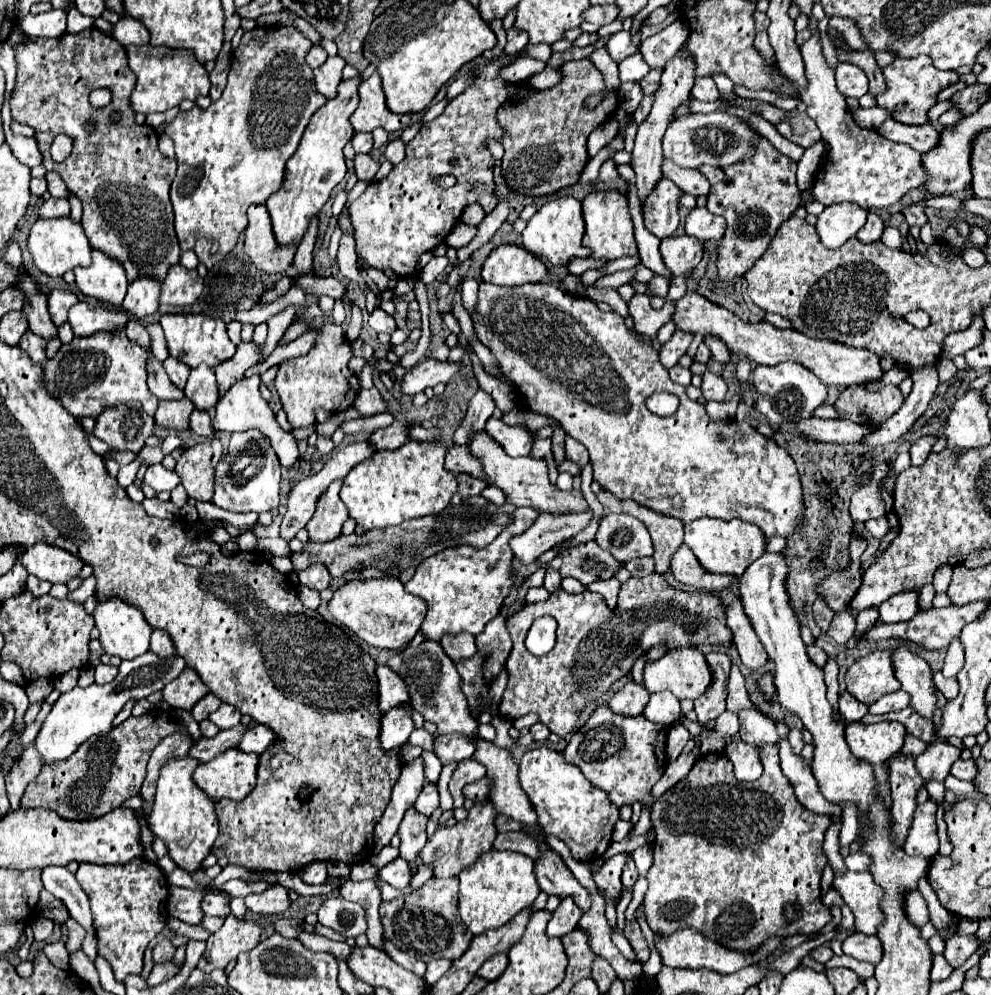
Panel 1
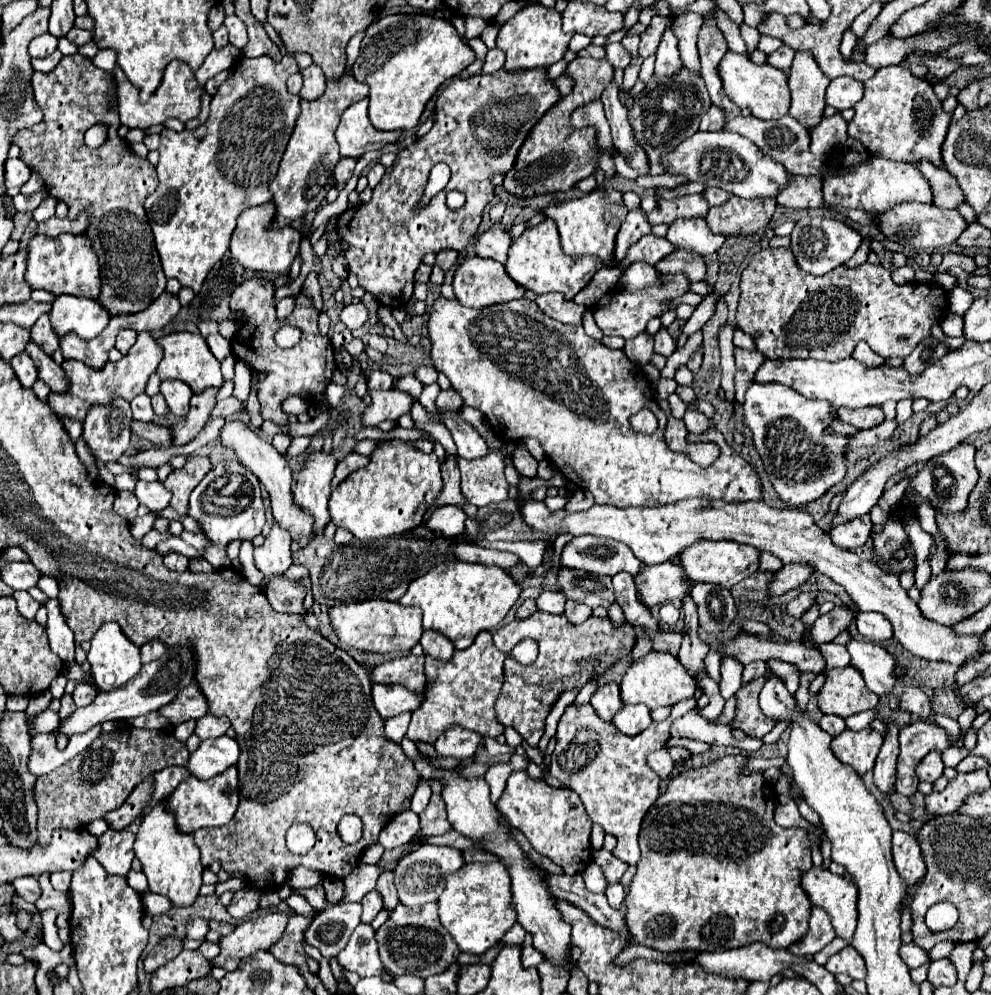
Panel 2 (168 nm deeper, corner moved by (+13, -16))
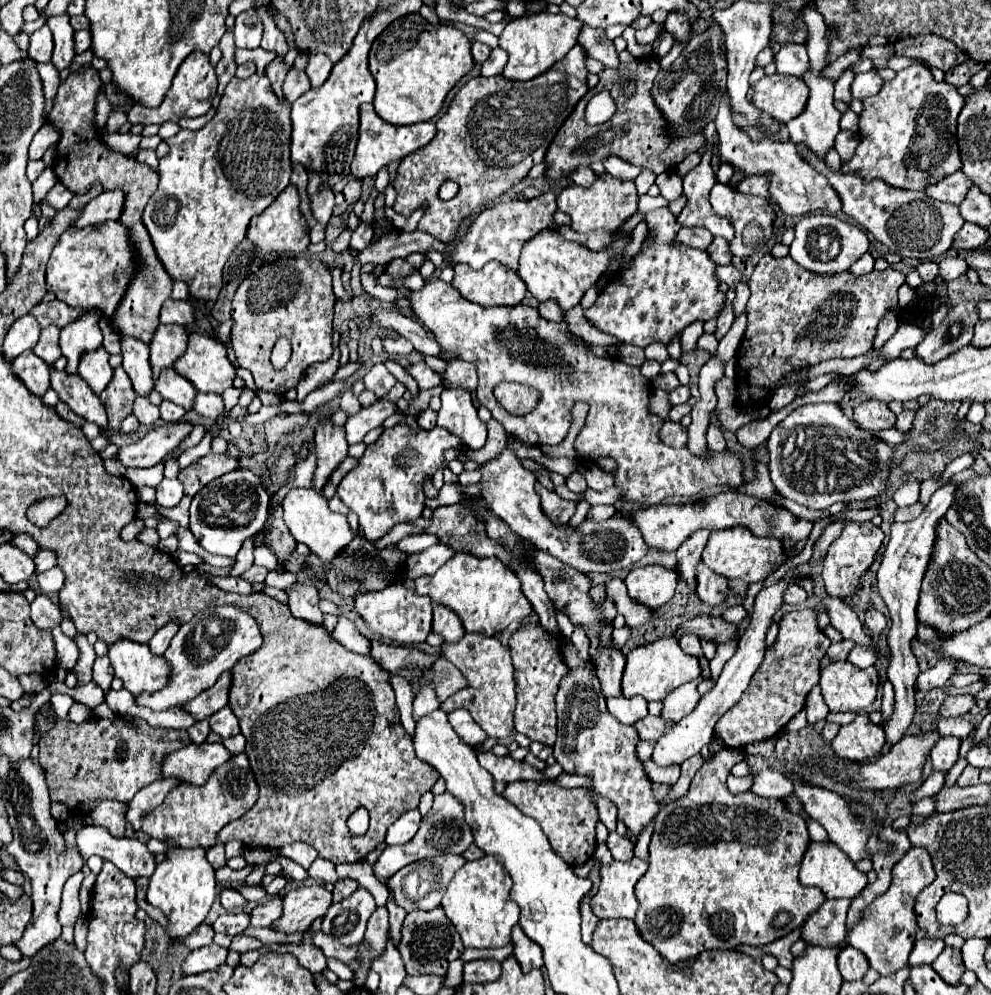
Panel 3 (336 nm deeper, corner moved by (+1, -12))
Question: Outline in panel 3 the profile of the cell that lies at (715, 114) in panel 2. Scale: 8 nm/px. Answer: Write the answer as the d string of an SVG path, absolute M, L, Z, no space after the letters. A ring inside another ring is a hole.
M697 152L688 155L678 166L677 174L683 178L690 170L695 168L701 162L701 157Z

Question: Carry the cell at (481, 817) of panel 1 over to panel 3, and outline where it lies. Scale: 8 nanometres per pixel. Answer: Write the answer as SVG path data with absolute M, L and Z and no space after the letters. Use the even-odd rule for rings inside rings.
M444 854L444 856L434 856L428 860L418 860L412 862L396 872L396 876L390 876L386 880L386 888L392 892L394 902L404 908L406 912L414 912L416 908L420 910L434 910L440 904L440 896L444 896L454 872L464 866L464 858L456 854Z

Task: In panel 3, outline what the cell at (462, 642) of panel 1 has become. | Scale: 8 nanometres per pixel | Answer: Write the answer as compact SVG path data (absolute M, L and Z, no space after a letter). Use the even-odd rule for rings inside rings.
M432 602L434 608L434 622L432 622L432 632L440 634L446 642L456 642L460 640L460 636L464 636L464 628L460 618L456 616L456 612L452 612L446 606L440 606L436 602Z

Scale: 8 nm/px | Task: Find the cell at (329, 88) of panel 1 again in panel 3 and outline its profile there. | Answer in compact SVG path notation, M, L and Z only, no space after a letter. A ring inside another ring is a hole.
M308 54L306 74L308 74L314 88L324 84L330 70L332 70L332 62L328 60L328 56L324 56L324 54Z

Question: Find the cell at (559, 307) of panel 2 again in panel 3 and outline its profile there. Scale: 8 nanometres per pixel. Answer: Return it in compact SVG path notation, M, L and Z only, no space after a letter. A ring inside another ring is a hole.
M548 300L548 302L538 304L538 314L540 314L544 320L555 322L564 320L564 312L560 310L560 306L558 306L554 300Z

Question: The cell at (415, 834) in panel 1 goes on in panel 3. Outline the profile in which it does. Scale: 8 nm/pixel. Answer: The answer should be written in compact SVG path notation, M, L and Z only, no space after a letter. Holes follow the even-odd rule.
M392 898L388 900L386 908L388 908L388 914L390 914L390 930L388 930L388 934L390 934L390 938L394 940L394 944L398 944L398 940L400 940L400 930L402 930L402 922L404 922L404 918L406 918L406 912L404 912L402 908L398 908L396 904L392 904Z

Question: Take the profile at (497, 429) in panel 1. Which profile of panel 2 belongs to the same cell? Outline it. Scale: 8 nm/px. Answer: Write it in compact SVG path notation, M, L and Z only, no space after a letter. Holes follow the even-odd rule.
M442 412L440 418L452 432L460 458L474 460L474 458L484 458L490 452L486 440L468 422L460 422L460 416L456 412Z

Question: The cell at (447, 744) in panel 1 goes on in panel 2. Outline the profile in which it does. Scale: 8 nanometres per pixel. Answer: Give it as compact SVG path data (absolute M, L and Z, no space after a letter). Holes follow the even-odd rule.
M450 728L434 742L434 748L440 758L456 758L462 762L476 754L478 740L480 736L476 732L468 732L464 728Z

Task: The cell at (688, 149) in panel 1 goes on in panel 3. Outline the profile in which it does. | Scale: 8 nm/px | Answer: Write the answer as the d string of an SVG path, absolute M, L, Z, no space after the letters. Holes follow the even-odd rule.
M722 91L720 110L718 110L718 134L720 134L720 158L732 162L734 168L744 168L748 176L754 172L772 172L772 192L770 198L776 200L780 210L790 216L804 216L814 210L826 210L828 214L838 214L842 210L840 196L836 190L828 184L828 180L814 170L810 164L804 164L804 160L798 156L796 146L790 142L776 142L776 140L762 140L752 142L744 132L740 132L730 118L728 105L728 91Z

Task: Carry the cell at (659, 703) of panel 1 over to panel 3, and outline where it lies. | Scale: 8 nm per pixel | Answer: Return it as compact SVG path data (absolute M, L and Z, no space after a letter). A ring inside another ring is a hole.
M618 696L618 698L606 698L606 704L608 704L608 712L622 724L628 724L632 726L636 720L642 720L646 714L648 714L648 708L646 708L646 700L642 696L632 696L632 698L624 698L624 696Z

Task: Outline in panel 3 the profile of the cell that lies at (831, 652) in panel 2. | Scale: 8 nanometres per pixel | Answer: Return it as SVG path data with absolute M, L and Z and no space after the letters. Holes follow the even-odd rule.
M858 646L850 652L848 660L858 666L858 668L868 668L868 666L874 666L876 664L876 654L872 648L864 648L864 646Z

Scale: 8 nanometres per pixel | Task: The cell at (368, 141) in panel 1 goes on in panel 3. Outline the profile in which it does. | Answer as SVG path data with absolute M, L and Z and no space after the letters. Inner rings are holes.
M352 178L352 180L346 184L346 188L344 188L344 200L346 200L348 204L354 204L354 202L360 198L360 186L362 186L362 182L360 182L358 178Z

